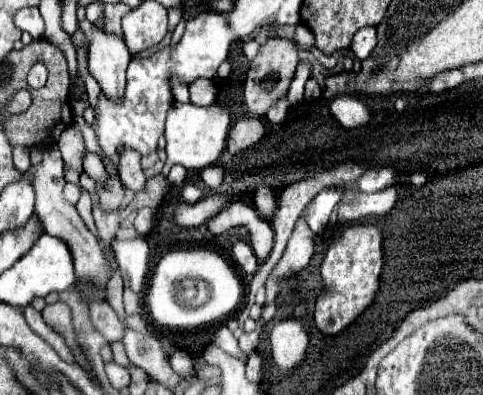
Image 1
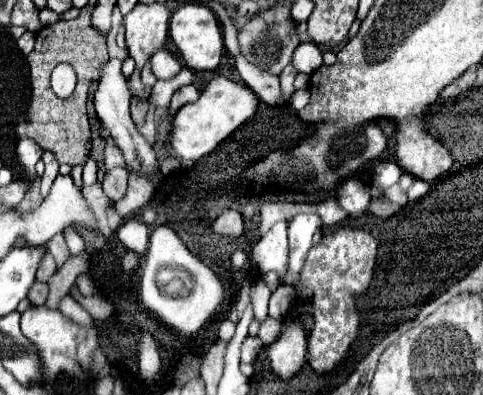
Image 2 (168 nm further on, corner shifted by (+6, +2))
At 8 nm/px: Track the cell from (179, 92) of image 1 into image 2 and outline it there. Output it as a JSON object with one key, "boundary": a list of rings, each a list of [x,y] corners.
{"boundary":[[[159,50],[151,56],[151,70],[157,76],[157,80],[173,80],[181,72],[181,64],[177,56],[169,50]]]}

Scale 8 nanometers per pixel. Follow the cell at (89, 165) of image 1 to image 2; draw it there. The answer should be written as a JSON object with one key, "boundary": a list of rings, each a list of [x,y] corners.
{"boundary":[[[122,167],[114,168],[107,174],[107,180],[103,180],[103,191],[113,202],[123,198],[125,188],[127,188],[129,173]]]}

